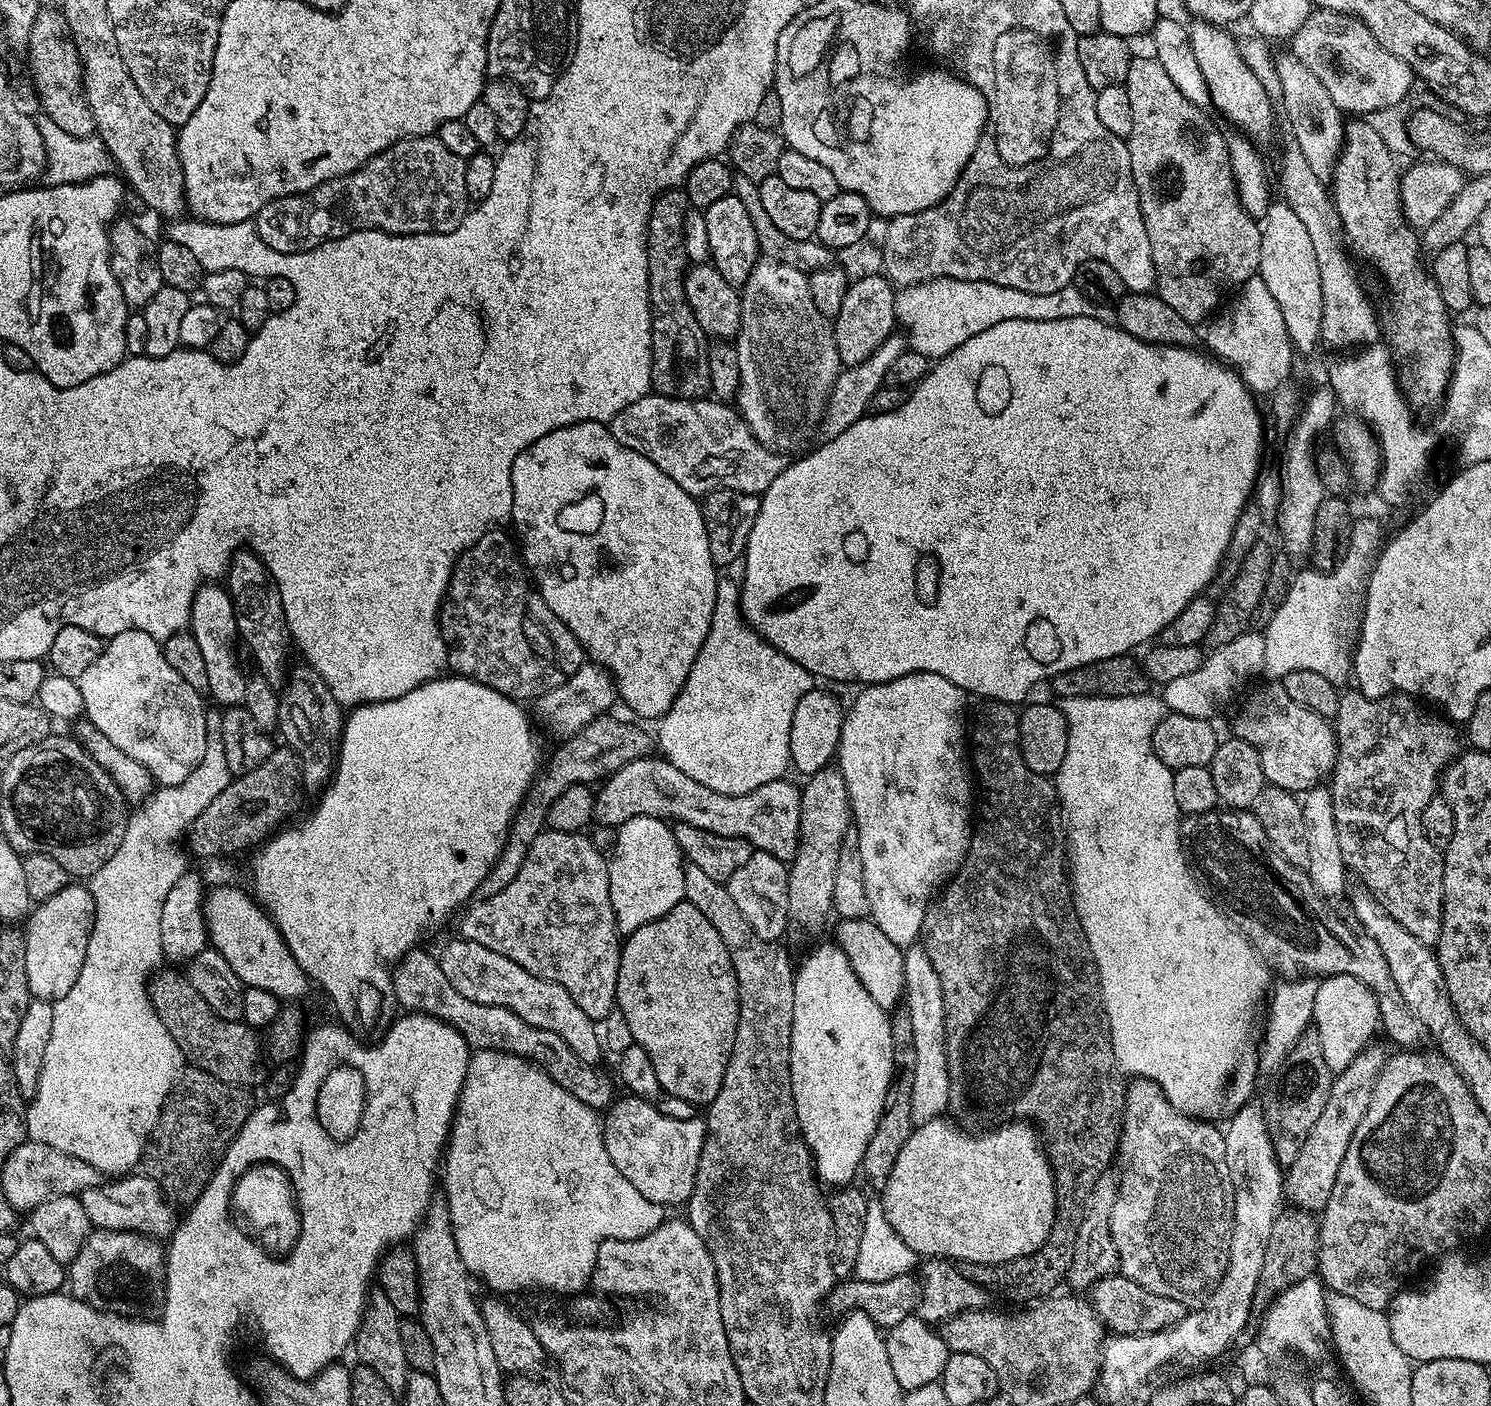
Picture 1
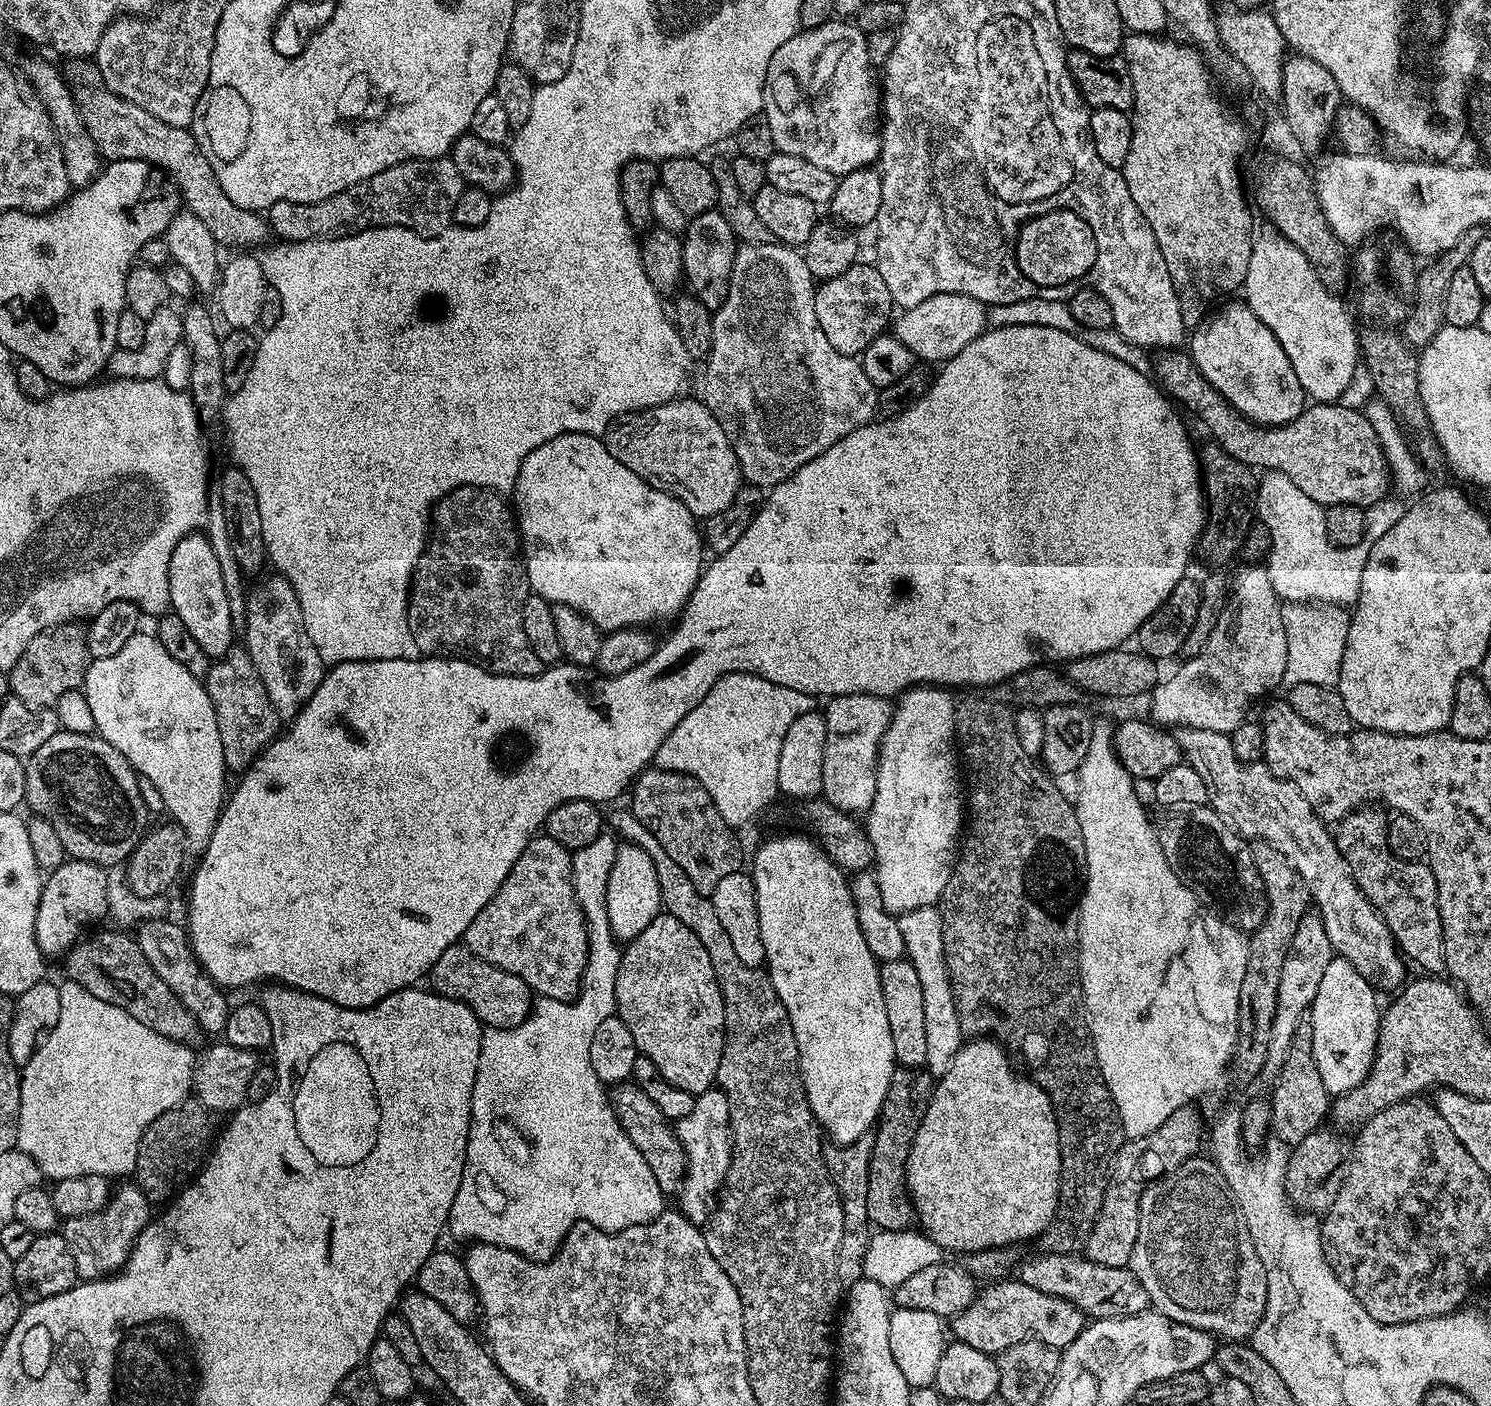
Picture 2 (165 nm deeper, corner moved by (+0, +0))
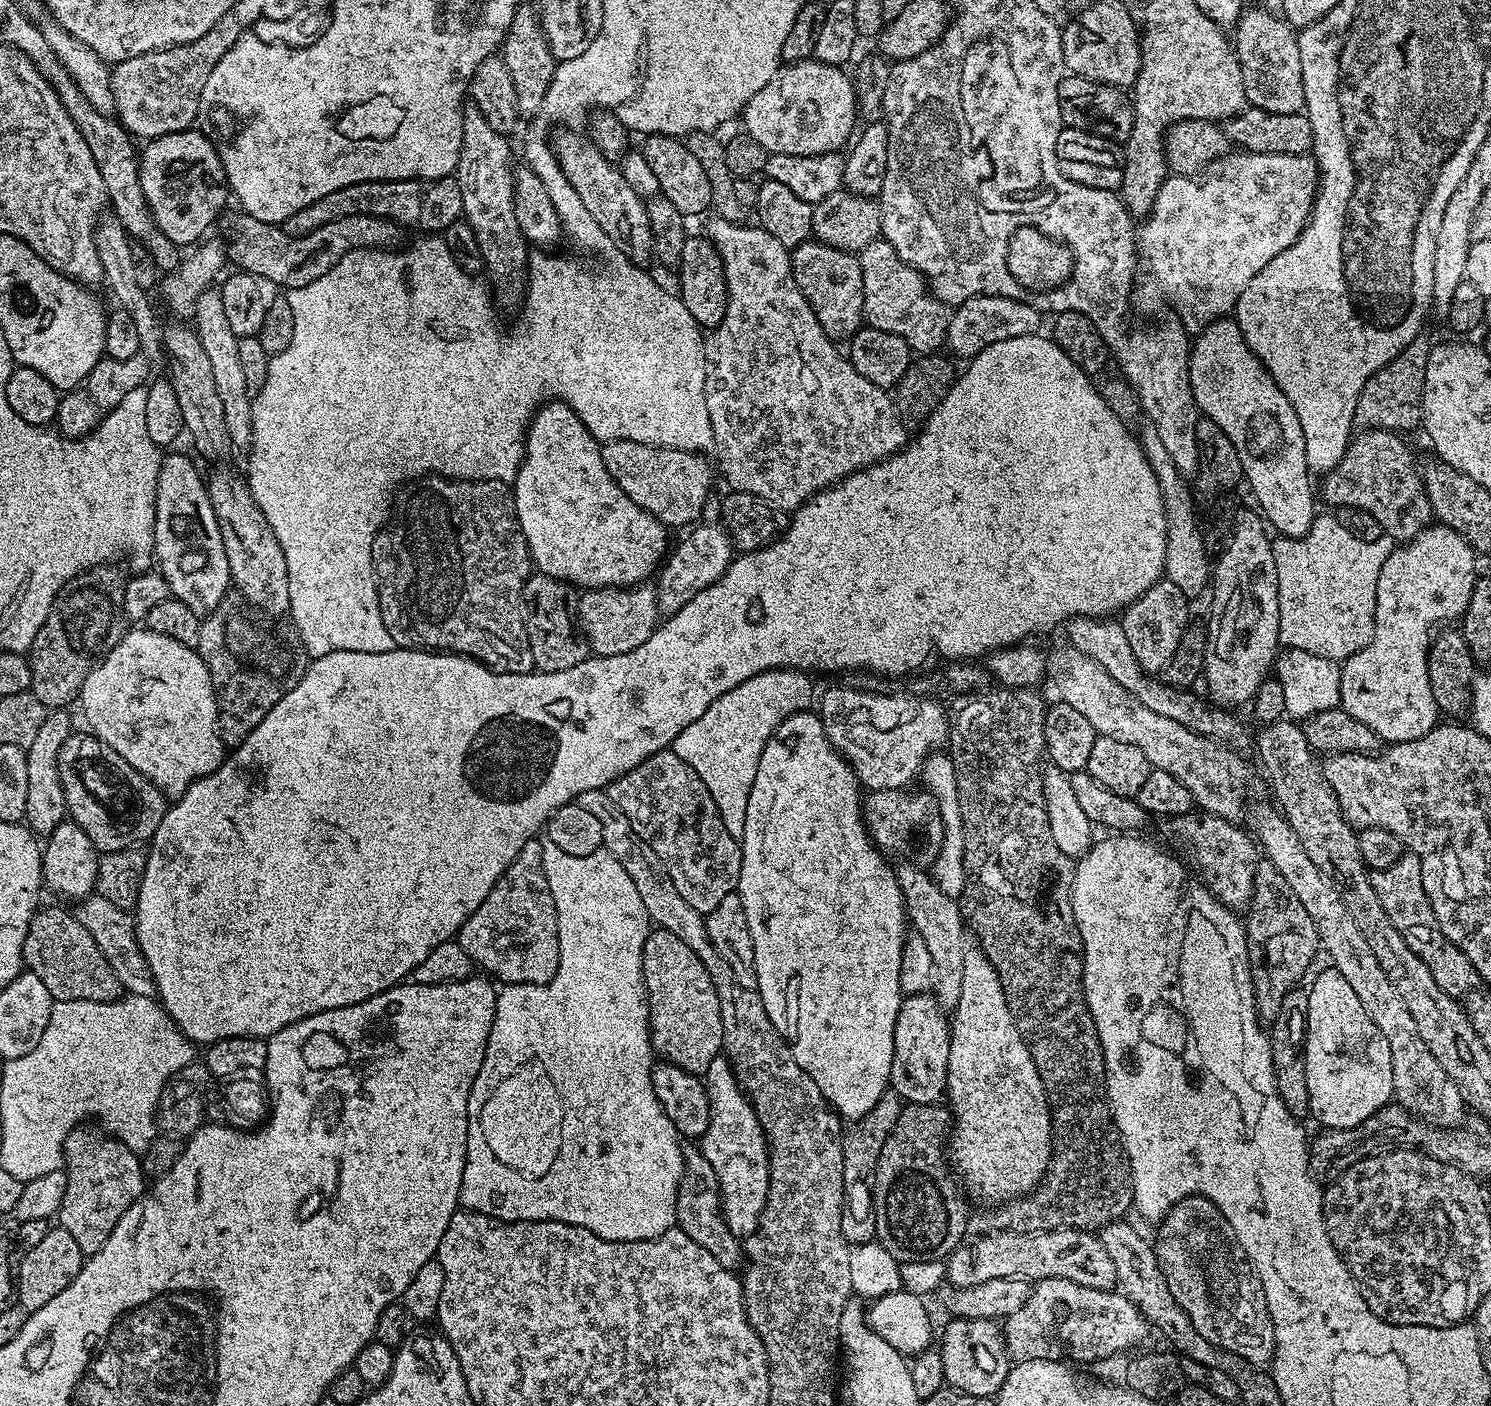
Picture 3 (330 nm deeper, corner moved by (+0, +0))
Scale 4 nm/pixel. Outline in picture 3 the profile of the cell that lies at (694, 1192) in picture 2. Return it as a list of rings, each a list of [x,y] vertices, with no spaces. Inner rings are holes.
[[[716,1056],[714,1062],[710,1062],[710,1066],[703,1072],[702,1079],[710,1098],[712,1117],[698,1147],[704,1153],[706,1162],[714,1166],[714,1174],[718,1174],[724,1221],[734,1235],[741,1238],[754,1236],[760,1227],[760,1215],[768,1197],[768,1140],[727,1056]]]

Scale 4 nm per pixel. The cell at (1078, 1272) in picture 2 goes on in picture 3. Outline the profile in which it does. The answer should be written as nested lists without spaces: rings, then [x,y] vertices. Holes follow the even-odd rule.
[[[1046,1228],[1043,1230],[999,1230],[989,1236],[980,1236],[972,1245],[961,1243],[947,1257],[947,1279],[957,1288],[976,1286],[990,1282],[990,1278],[1022,1278],[1029,1282],[1046,1278],[1066,1278],[1078,1282],[1078,1286],[1090,1286],[1094,1290],[1112,1290],[1117,1287],[1114,1261],[1106,1246],[1102,1246],[1099,1235],[1083,1232],[1077,1228]]]

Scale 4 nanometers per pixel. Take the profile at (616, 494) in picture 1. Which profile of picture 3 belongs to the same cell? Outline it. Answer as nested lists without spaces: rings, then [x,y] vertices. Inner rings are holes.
[[[561,400],[545,402],[536,410],[532,422],[528,426],[527,433],[524,437],[524,461],[520,463],[520,469],[516,475],[514,485],[514,495],[516,498],[516,517],[520,523],[522,534],[528,543],[528,552],[532,556],[533,565],[543,575],[553,576],[556,580],[562,580],[569,586],[575,586],[577,589],[587,590],[590,588],[622,588],[629,589],[633,586],[640,586],[645,583],[644,580],[648,575],[655,573],[657,569],[663,565],[669,551],[668,544],[669,529],[662,523],[653,512],[648,512],[645,508],[639,508],[631,498],[618,486],[618,482],[614,482],[614,478],[610,474],[610,470],[606,470],[606,462],[600,453],[601,445],[590,434],[590,430],[578,418],[578,414],[574,414],[574,410],[570,410],[568,404],[563,404]]]

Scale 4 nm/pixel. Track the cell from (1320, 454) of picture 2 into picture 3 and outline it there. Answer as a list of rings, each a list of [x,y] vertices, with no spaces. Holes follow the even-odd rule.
[[[1360,430],[1353,435],[1348,449],[1345,450],[1343,458],[1340,459],[1340,465],[1337,468],[1333,468],[1331,472],[1327,473],[1323,477],[1324,480],[1324,496],[1322,492],[1322,500],[1328,504],[1333,504],[1336,510],[1341,508],[1357,508],[1358,510],[1366,510],[1370,514],[1374,514],[1374,518],[1378,518],[1378,522],[1384,527],[1385,533],[1391,536],[1393,541],[1396,542],[1407,542],[1414,539],[1418,533],[1423,532],[1425,528],[1429,527],[1433,523],[1434,517],[1432,514],[1432,507],[1428,501],[1428,495],[1424,489],[1424,482],[1422,479],[1421,469],[1416,468],[1416,460],[1412,457],[1412,452],[1403,444],[1401,437],[1395,432],[1382,432],[1379,430]]]

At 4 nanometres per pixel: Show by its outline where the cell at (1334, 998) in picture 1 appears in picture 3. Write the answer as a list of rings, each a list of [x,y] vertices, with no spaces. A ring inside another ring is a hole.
[[[1328,966],[1325,972],[1320,972],[1313,982],[1312,988],[1307,989],[1308,994],[1308,1025],[1304,1031],[1304,1061],[1306,1062],[1306,1090],[1308,1091],[1308,1106],[1311,1115],[1316,1115],[1316,1120],[1325,1129],[1329,1128],[1353,1128],[1362,1122],[1366,1122],[1366,1118],[1370,1118],[1378,1110],[1382,1110],[1387,1104],[1393,1103],[1394,1100],[1394,1070],[1390,1070],[1390,1046],[1386,1042],[1386,1038],[1382,1035],[1382,1030],[1378,1030],[1378,1026],[1374,1026],[1374,1022],[1370,1018],[1370,1014],[1366,1014],[1366,1010],[1362,1007],[1362,1002],[1358,1002],[1358,994],[1354,994],[1350,982],[1346,982],[1346,978],[1342,978],[1342,974],[1335,966]]]

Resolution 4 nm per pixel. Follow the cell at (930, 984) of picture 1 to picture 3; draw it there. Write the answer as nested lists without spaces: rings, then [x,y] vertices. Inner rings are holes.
[[[900,862],[895,865],[896,881],[902,890],[902,898],[904,899],[904,913],[909,925],[914,927],[915,935],[922,938],[922,942],[926,942],[926,946],[930,950],[930,958],[934,958],[934,995],[936,1003],[941,1009],[951,1010],[958,1006],[958,997],[962,995],[962,954],[966,947],[966,921],[960,915],[960,905],[957,897],[950,894],[942,894],[940,885],[927,871],[924,872],[920,868],[915,868],[912,864],[904,864],[908,862]]]

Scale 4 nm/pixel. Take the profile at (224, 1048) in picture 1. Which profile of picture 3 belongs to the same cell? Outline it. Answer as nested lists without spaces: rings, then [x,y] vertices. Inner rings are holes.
[[[41,907],[32,916],[30,930],[26,930],[24,968],[38,974],[46,990],[50,990],[53,1001],[106,1002],[119,1000],[122,996],[120,982],[102,950],[98,950],[98,942],[94,942],[86,926],[64,908]]]

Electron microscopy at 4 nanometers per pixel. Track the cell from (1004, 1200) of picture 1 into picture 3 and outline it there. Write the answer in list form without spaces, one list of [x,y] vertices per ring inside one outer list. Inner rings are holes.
[[[979,946],[965,947],[962,954],[962,995],[958,997],[958,1006],[950,1012],[950,1058],[946,1100],[950,1105],[950,1135],[946,1140],[946,1160],[973,1201],[985,1200],[986,1203],[992,1204],[991,1206],[999,1206],[1009,1200],[1027,1196],[1044,1179],[1052,1157],[1052,1111],[1048,1108],[1048,1095],[1038,1074],[1038,1066],[1034,1066],[1034,1058],[1030,1058],[1030,1050],[1022,1034],[1018,1034],[1018,1026],[1010,1014],[1010,1006],[1006,1002],[1006,994],[1002,990],[998,972],[994,970],[994,966]]]

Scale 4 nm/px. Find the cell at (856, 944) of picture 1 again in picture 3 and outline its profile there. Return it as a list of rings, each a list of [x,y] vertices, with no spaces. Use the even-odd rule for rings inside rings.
[[[919,992],[900,1001],[898,1022],[894,1022],[894,1058],[890,1066],[891,1091],[909,1104],[940,1104],[948,1090],[948,1059],[950,1058],[950,1020],[936,1003],[935,995]]]

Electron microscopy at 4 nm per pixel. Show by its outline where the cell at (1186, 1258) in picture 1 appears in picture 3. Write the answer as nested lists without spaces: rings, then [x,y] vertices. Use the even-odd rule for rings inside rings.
[[[1193,1194],[1173,1204],[1159,1221],[1154,1239],[1156,1258],[1174,1302],[1214,1346],[1236,1352],[1252,1367],[1271,1365],[1276,1352],[1274,1326],[1262,1290],[1247,1256],[1240,1249],[1224,1216],[1205,1196]]]

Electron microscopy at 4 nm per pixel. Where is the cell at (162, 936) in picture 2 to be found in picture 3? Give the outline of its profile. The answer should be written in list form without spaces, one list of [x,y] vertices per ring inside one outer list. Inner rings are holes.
[[[95,894],[84,897],[79,901],[77,908],[80,909],[75,909],[76,919],[82,922],[82,926],[86,926],[86,930],[90,932],[90,938],[98,942],[98,950],[102,950],[106,962],[110,962],[121,989],[134,996],[155,997],[156,983],[152,981],[152,971],[138,946],[133,913],[129,909],[114,906],[114,902],[106,902],[106,898]]]

